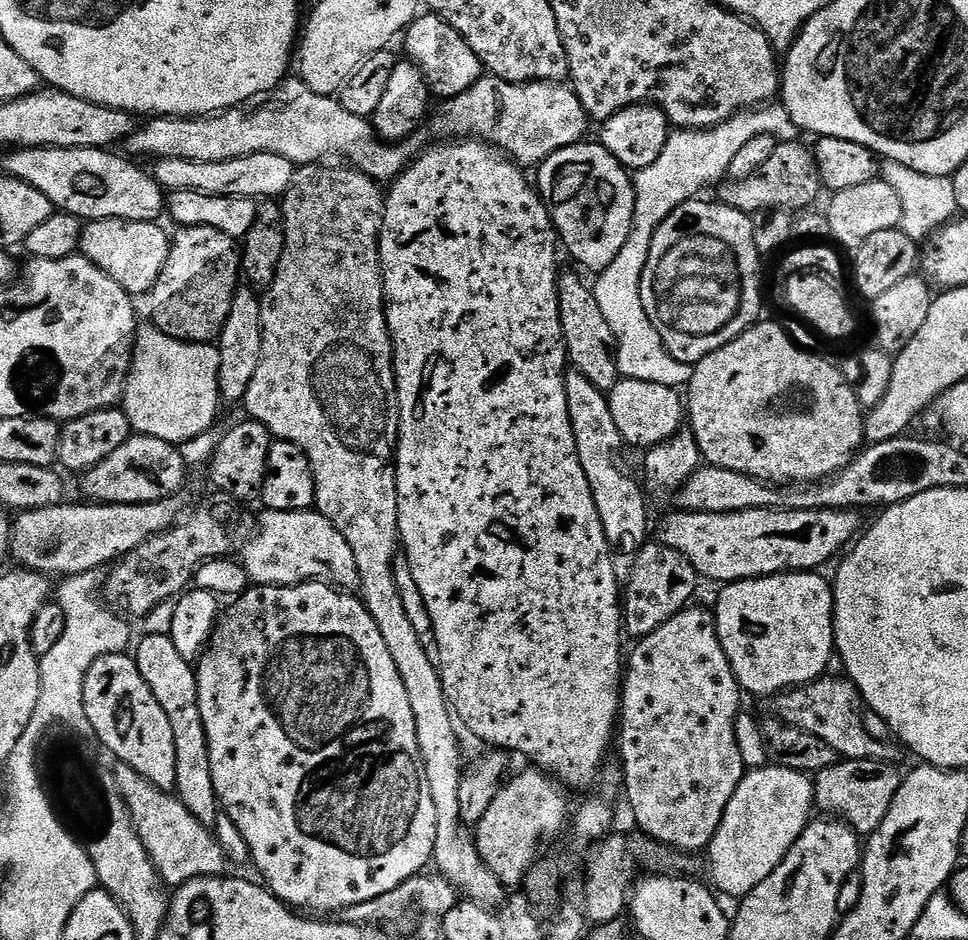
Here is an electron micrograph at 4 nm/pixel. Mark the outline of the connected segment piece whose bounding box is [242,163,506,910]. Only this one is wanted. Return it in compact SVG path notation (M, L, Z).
M319 163L297 167L288 191L282 197L286 246L282 250L282 262L278 262L278 274L274 274L274 282L268 287L267 292L263 293L260 301L262 306L262 354L258 362L258 370L254 370L254 378L250 378L250 386L246 390L242 404L243 407L248 407L247 415L251 419L262 422L262 426L266 426L272 431L275 439L288 440L304 451L310 462L310 470L314 474L315 511L321 512L327 520L334 522L338 534L342 534L342 538L346 538L346 542L350 542L350 550L354 550L354 562L358 562L358 574L360 575L359 599L363 600L370 618L374 618L374 626L378 626L378 630L382 633L382 638L386 642L386 650L390 650L390 658L394 658L394 666L398 666L402 686L406 686L406 698L410 698L410 710L414 710L414 730L418 734L418 750L422 754L422 762L426 766L426 782L430 782L430 798L434 798L434 818L438 818L438 834L434 838L434 850L432 851L434 868L436 864L435 871L444 876L446 882L450 882L450 886L454 886L463 899L473 900L486 908L496 910L505 903L506 889L498 878L498 874L493 874L490 868L482 862L482 854L478 854L473 829L465 824L460 813L458 790L462 775L462 763L460 764L460 740L456 737L458 724L454 719L452 709L448 706L448 699L444 693L437 661L433 659L429 649L424 647L424 643L421 642L418 634L414 631L414 625L410 623L406 609L402 606L402 594L398 594L398 586L394 582L392 564L398 559L398 545L400 544L398 486L396 485L396 444L400 440L400 406L396 403L396 369L392 366L392 335L388 333L388 319L384 313L384 271L380 268L380 228L384 225L385 193L377 181L372 180L366 174L362 174L358 168L351 166L340 166L344 168L324 167L328 166Z

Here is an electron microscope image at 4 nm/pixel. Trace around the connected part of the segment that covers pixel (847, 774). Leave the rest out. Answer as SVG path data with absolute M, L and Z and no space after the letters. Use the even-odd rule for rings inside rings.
M841 759L834 766L815 773L815 807L821 813L832 818L839 818L856 831L857 836L867 838L878 826L882 826L882 818L890 810L894 802L894 794L898 794L902 772L894 765L882 760L846 760Z

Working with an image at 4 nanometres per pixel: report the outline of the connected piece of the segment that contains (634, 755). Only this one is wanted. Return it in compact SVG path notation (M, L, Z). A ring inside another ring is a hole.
M689 606L683 608L674 618L668 622L662 622L654 634L639 637L635 641L636 649L626 656L626 671L622 676L622 695L620 697L620 715L618 717L618 748L620 744L619 763L622 765L622 792L628 795L628 804L632 807L632 816L641 833L648 839L664 844L667 848L685 854L700 854L707 849L715 832L722 822L722 816L726 812L727 803L734 797L734 792L742 782L746 769L742 762L742 753L738 751L738 742L734 742L734 726L736 718L742 711L740 696L742 689L736 680L734 670L726 658L726 650L722 650L722 642L718 638L716 629L716 617L711 611L704 608Z

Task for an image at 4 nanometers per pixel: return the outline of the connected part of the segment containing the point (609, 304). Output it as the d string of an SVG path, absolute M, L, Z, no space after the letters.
M772 102L767 106L761 106L753 108L751 110L745 110L738 113L737 116L730 117L726 122L722 122L716 128L690 128L687 130L676 130L671 133L666 142L666 146L662 146L662 154L658 154L658 162L653 162L651 166L639 169L635 173L634 183L632 189L634 190L634 222L630 226L630 238L626 238L626 246L622 246L622 251L618 253L618 258L614 258L614 262L610 262L610 266L606 266L596 277L596 284L594 283L594 291L598 298L598 306L602 306L602 315L606 318L606 322L610 322L610 330L612 331L612 338L614 341L614 351L616 354L616 365L620 371L621 377L629 380L641 380L642 382L658 382L662 386L670 386L671 388L679 389L681 386L686 386L690 382L692 377L693 365L683 364L678 362L670 355L664 348L662 338L658 334L658 330L654 330L654 326L650 322L650 318L646 314L646 310L642 306L642 290L640 289L640 283L642 282L642 270L646 266L646 258L650 258L650 242L652 241L652 235L658 230L658 226L662 226L662 222L666 222L666 218L670 214L674 214L674 210L678 210L678 206L687 204L690 200L695 200L701 195L700 192L703 188L708 188L712 183L715 185L719 183L724 177L728 176L728 167L730 162L734 162L734 157L738 155L738 150L742 150L742 146L746 146L746 142L750 142L753 138L760 138L762 136L775 136L777 141L780 142L792 142L797 139L798 129L794 121L788 116L788 111L784 109L783 103Z

